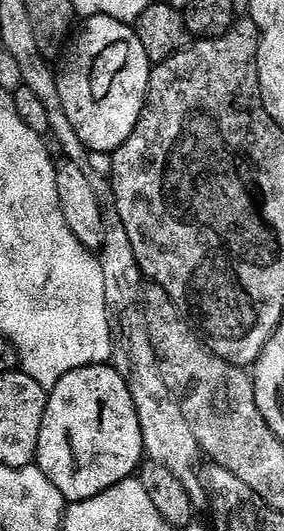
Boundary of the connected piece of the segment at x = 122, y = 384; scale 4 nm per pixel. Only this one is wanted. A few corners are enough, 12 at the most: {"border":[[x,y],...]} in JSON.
{"border":[[113,364],[52,391],[45,466],[66,499],[136,475],[145,434]]}

